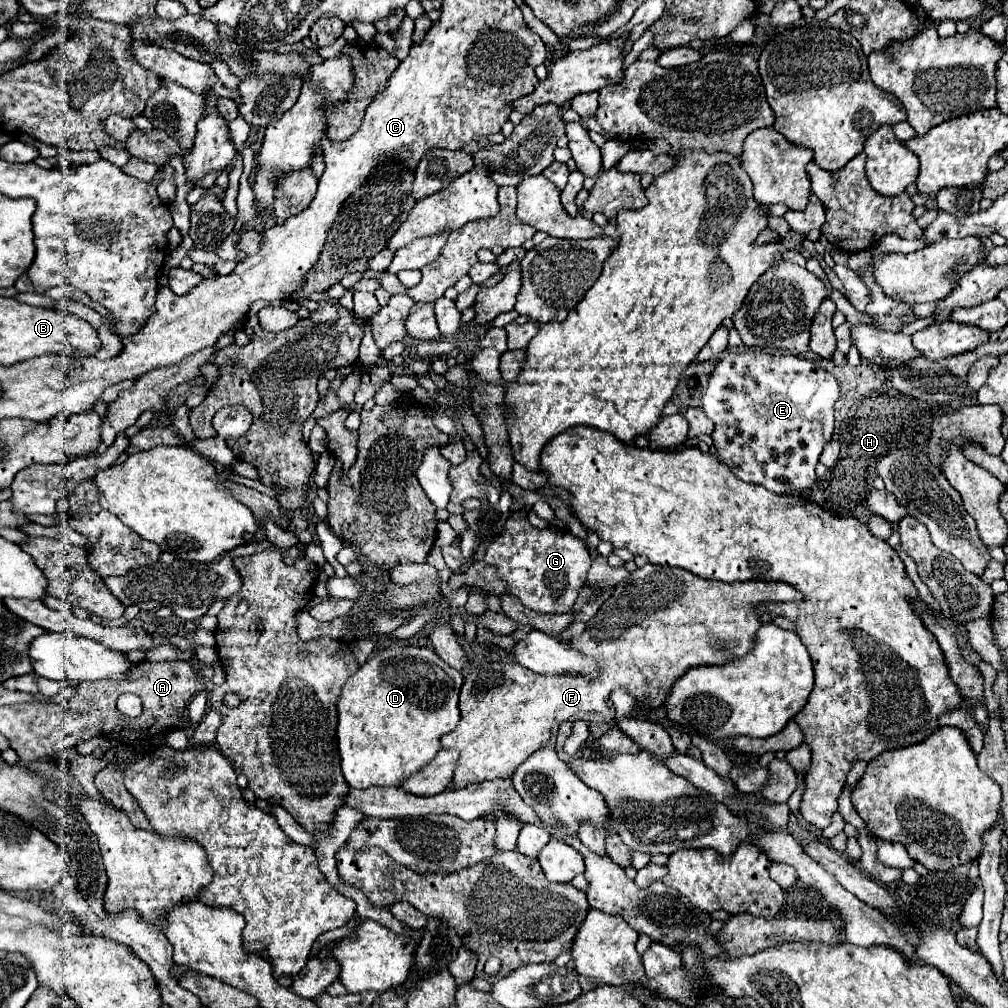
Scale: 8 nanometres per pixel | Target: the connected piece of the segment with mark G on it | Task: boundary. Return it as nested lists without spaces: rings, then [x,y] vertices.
[[[513,516],[505,522],[503,532],[487,546],[485,564],[497,568],[497,576],[509,586],[509,594],[517,596],[525,606],[543,614],[567,614],[577,600],[581,586],[585,584],[591,556],[585,542],[571,532],[559,532],[557,528],[535,528],[525,516]]]

